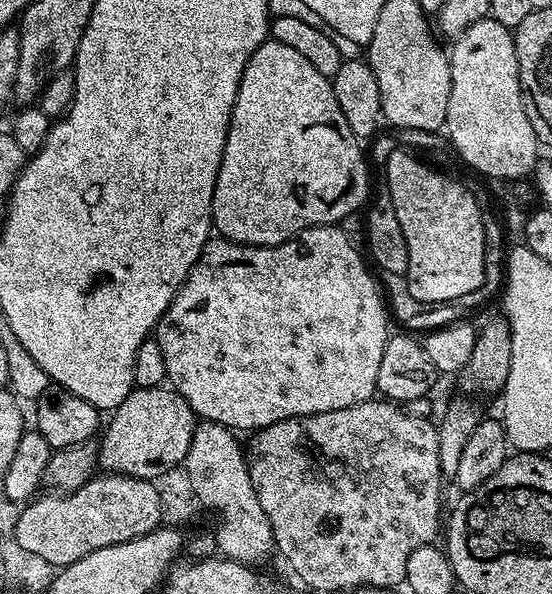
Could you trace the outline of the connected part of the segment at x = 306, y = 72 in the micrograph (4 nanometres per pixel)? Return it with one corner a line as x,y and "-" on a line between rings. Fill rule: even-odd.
267,38
265,43
258,46
256,53
252,53
240,77
236,101
230,114
224,157
220,161
220,169
216,177
216,189
212,193
210,218
213,230
221,238
230,239
233,243
243,243
245,247
275,247
288,239
295,238
305,227
341,224
343,222
341,219
348,218
353,211
361,212
371,194
370,175
366,172
366,159
362,156
362,147
363,144
354,136
352,129
348,129
348,121
344,121
344,113
340,113
340,105
336,105
334,85
328,76
320,73
320,69
315,69
312,61
296,53
296,49
291,49
289,45
280,45
280,41

